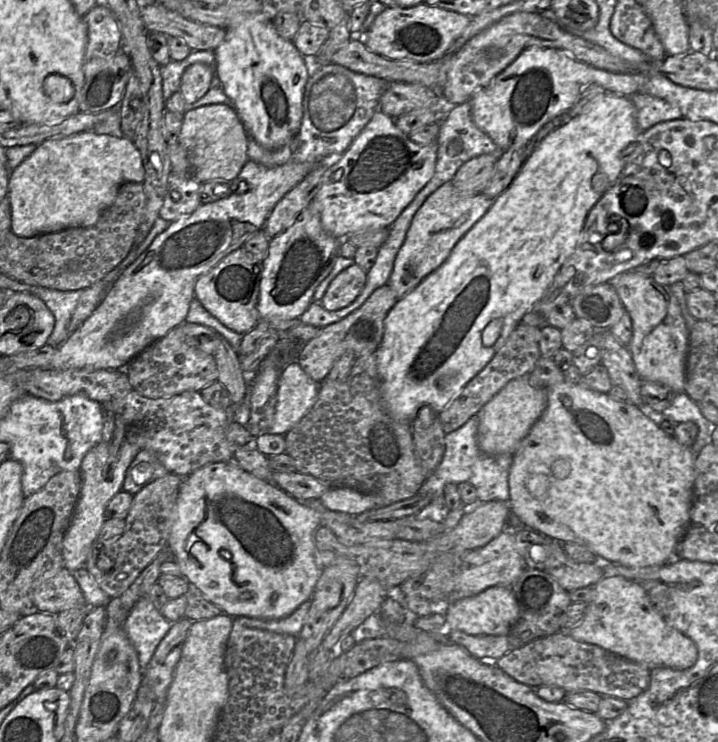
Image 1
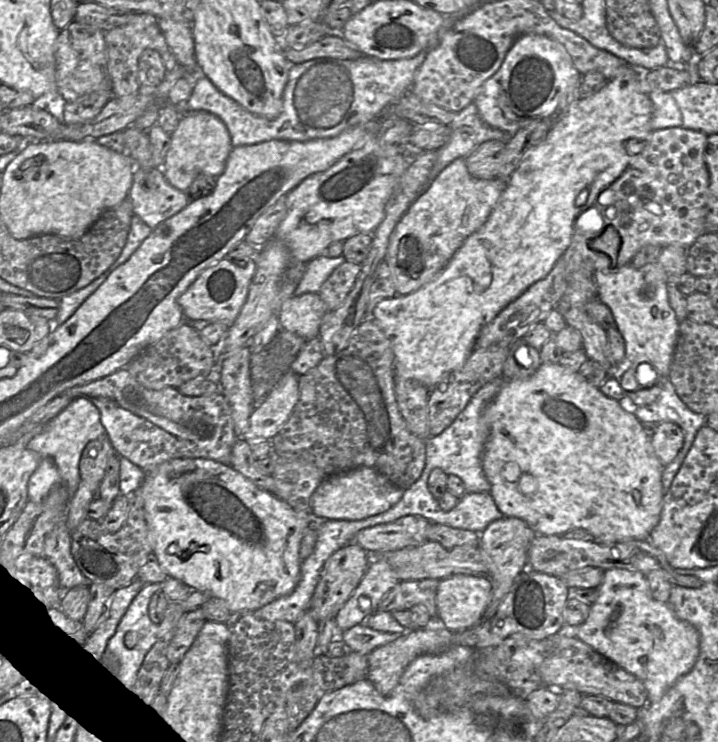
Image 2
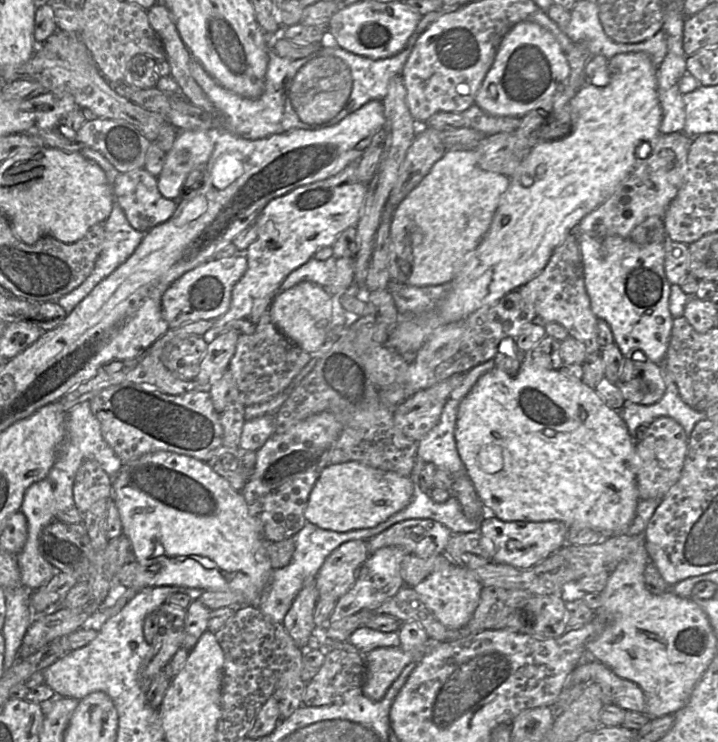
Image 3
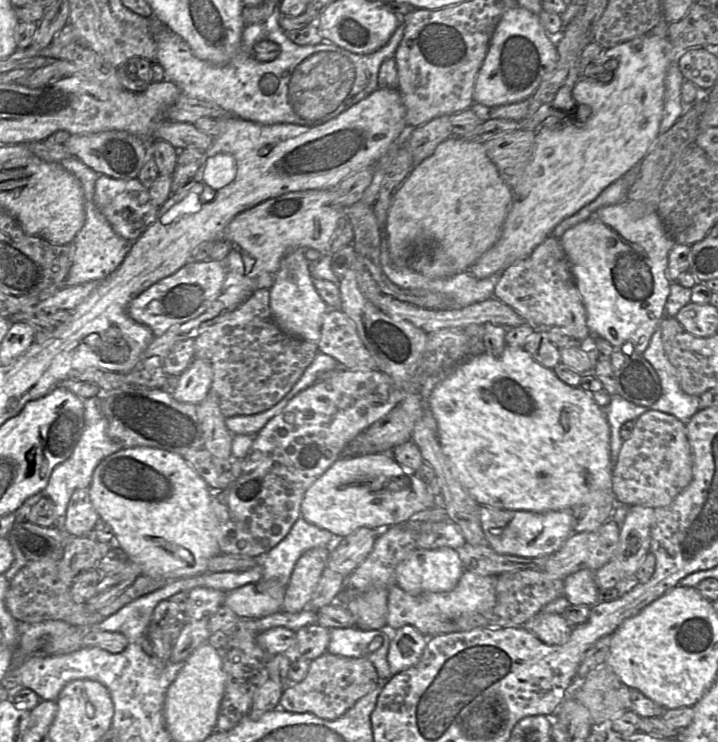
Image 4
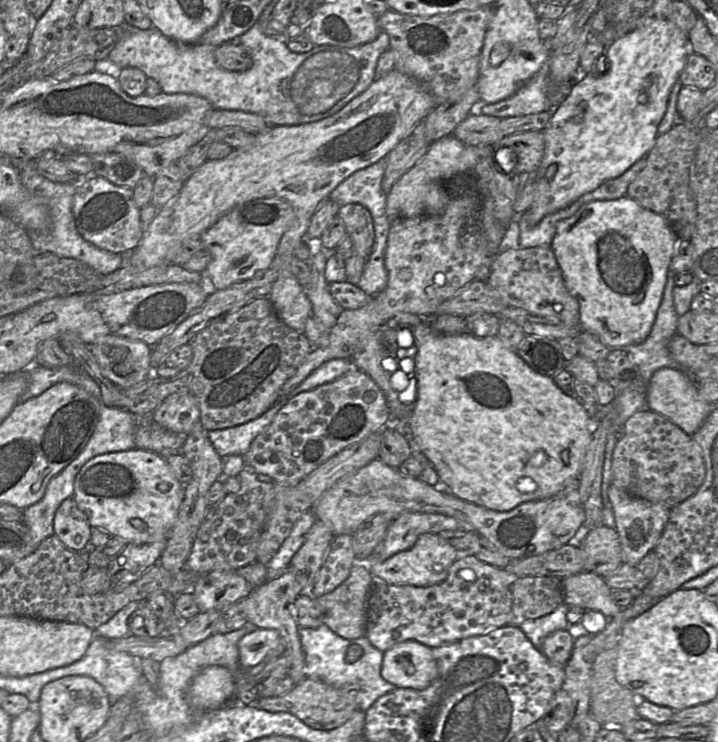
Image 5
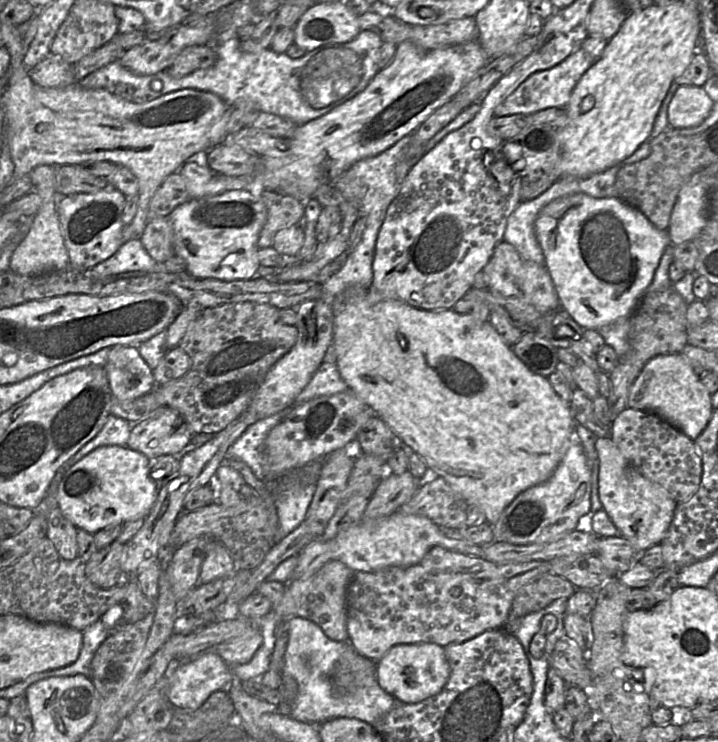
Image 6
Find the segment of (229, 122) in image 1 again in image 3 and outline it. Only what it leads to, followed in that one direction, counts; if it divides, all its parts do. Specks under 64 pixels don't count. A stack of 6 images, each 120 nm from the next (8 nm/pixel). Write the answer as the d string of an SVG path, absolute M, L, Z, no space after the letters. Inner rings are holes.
M178 131L172 148L167 152L157 187L167 199L177 200L188 174L208 162L215 146L215 137L207 131Z

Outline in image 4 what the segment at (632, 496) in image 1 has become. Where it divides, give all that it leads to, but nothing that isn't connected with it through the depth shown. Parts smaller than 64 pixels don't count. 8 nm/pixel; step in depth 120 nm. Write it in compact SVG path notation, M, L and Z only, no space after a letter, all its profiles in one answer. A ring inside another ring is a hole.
M507 344L499 356L482 353L463 361L433 389L429 397L429 407L437 423L439 443L451 461L458 481L480 505L498 510L543 513L571 510L612 491L611 432L604 409L580 387L572 387L562 382L552 369L539 364L523 348ZM482 451L490 451L493 454L493 463L487 469L481 469L477 464L477 454Z

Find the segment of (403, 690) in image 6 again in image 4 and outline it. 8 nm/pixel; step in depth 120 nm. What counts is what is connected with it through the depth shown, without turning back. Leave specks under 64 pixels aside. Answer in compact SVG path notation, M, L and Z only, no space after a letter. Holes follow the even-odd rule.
M411 625L391 633L387 662L392 675L406 671L419 662L427 646L427 639Z

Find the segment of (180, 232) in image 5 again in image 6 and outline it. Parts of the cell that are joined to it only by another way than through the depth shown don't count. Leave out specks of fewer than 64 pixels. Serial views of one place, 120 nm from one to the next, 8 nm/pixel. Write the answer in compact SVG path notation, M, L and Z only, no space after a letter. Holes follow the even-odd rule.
M478 39L434 50L424 50L411 41L403 41L396 46L393 61L387 67L379 70L361 92L323 116L298 126L284 153L260 156L262 158L261 168L258 171L238 177L227 176L204 164L202 157L193 157L187 160L178 171L185 179L189 199L213 196L230 190L275 191L291 197L292 208L288 211L289 215L285 217L285 223L275 231L273 238L283 228L294 224L302 226L304 207L321 185L330 183L347 171L355 162L376 156L394 145L402 137L413 134L428 116L449 102L469 83L489 60Z

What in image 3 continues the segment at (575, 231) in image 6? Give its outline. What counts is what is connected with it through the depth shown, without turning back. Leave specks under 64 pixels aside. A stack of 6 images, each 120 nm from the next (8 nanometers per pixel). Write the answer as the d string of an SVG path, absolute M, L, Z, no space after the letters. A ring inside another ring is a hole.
M586 234L579 235L578 240L591 309L598 319L609 324L614 343L622 355L634 364L664 363L674 320L669 311L671 284L665 275L666 241L638 244L616 235L595 237Z

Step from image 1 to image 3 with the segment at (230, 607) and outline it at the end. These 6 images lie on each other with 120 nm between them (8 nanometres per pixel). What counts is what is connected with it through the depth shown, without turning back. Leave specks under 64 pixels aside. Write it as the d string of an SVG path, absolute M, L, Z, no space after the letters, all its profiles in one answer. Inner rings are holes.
M156 451L145 454L136 460L122 464L118 473L112 477L112 498L119 511L122 522L122 533L130 540L132 552L140 565L138 572L138 585L131 588L122 588L116 594L110 606L99 606L85 622L82 627L92 627L100 630L101 625L110 617L117 614L126 603L141 589L154 586L179 586L192 591L202 590L230 591L239 595L240 605L257 605L264 588L270 581L273 567L267 556L265 549L265 539L263 537L263 527L261 521L252 514L241 491L235 490L230 483L214 472L205 462L193 457L167 451Z

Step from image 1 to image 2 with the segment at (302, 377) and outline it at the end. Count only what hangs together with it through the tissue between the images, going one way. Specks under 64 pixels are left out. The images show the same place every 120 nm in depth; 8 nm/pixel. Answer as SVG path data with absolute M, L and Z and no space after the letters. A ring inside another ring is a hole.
M285 373L252 412L242 439L248 444L271 440L288 420L298 401L299 376Z

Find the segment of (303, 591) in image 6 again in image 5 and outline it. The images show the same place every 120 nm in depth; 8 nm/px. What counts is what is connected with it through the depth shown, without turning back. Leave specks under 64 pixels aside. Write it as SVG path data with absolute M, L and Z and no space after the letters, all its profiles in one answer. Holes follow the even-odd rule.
M356 563L346 578L332 592L316 597L323 613L323 622L334 633L345 639L364 636L367 624L368 598L373 586L374 577L365 563Z

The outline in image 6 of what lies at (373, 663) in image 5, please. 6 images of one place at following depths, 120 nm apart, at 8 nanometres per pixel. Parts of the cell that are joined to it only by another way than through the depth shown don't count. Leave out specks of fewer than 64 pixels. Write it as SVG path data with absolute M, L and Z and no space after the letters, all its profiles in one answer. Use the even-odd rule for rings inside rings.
M289 617L286 619L286 624L288 626L288 641L279 692L281 694L286 677L295 679L298 691L293 705L283 702L281 696L277 710L279 713L310 724L322 724L327 720L345 717L361 720L371 726L378 726L379 721L400 703L380 687L376 676L373 684L363 686L342 696L336 696L332 675L344 648L352 647L350 642L330 639L316 623L304 617Z

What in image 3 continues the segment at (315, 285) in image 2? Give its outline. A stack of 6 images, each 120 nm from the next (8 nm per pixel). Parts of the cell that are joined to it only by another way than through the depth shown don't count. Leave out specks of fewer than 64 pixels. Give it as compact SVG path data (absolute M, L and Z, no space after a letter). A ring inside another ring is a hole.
M334 254L326 260L311 258L288 275L281 284L279 291L292 288L303 281L309 281L321 287L326 287L329 279L331 279L331 276L334 273L337 259L338 258L336 258Z

